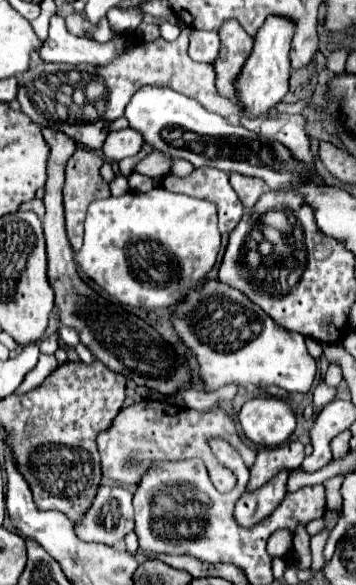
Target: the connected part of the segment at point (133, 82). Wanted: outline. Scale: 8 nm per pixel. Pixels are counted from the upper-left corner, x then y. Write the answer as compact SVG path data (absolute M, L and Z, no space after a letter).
M184 26L182 34L174 42L166 42L162 38L152 42L132 38L132 44L106 66L40 64L26 70L22 78L18 74L16 100L24 114L28 114L38 126L54 128L92 150L102 146L104 138L108 136L108 124L124 114L130 98L146 84L172 88L184 96L192 96L210 112L238 120L242 116L242 108L216 92L216 74L212 64L198 64L188 58L188 34L190 28Z

